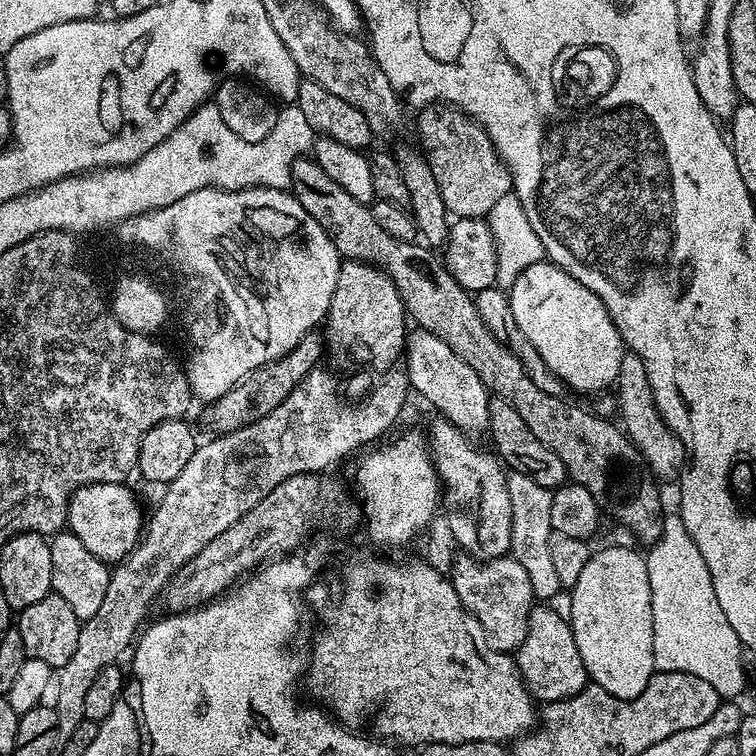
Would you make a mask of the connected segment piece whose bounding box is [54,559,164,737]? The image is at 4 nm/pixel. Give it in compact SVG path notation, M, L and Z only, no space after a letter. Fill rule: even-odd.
M124 559L111 569L106 595L102 598L102 607L99 608L98 614L94 614L94 618L81 623L78 646L74 646L70 662L66 662L66 666L58 672L58 683L54 688L54 707L58 714L58 730L61 737L69 736L85 720L84 699L86 690L90 690L90 682L106 665L116 664L119 656L124 651L124 655L129 651L130 645L141 631L140 622L148 606L155 596L157 599L163 593L163 590L161 584L132 584L132 580L128 580L128 563Z

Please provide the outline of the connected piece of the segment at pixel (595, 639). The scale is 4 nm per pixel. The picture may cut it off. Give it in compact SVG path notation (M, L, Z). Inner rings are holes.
M604 548L601 552L593 551L589 555L586 567L582 569L582 574L578 578L578 582L571 588L572 594L572 618L571 626L574 634L574 642L578 646L578 654L582 654L582 662L588 671L588 679L591 683L596 684L602 690L606 690L606 694L610 694L619 700L633 700L642 694L642 690L646 690L648 680L656 671L656 663L654 662L654 626L652 625L652 599L650 598L650 578L648 577L648 561L643 555L640 556L632 548Z

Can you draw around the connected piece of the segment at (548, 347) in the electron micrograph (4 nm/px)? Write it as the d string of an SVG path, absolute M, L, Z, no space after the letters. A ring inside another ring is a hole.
M551 262L532 264L522 270L507 293L510 306L514 310L514 322L518 322L518 330L530 338L534 350L542 354L542 362L550 366L550 370L566 385L576 392L603 393L616 383L618 366L622 362L626 345L620 338L620 331L614 326L606 306L582 282L578 282L566 270Z

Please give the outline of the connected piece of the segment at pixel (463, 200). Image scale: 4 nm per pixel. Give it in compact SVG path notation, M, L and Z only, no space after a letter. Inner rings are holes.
M425 104L417 112L420 112L416 116L419 147L438 182L442 202L449 213L456 218L487 217L502 196L512 191L512 175L492 139L477 120L450 104Z

